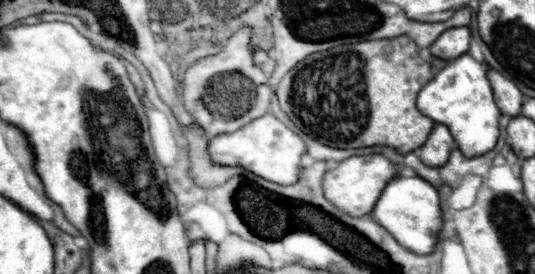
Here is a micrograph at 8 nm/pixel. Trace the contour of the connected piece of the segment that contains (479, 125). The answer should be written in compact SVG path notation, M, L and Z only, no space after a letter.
M462 54L448 62L418 94L418 110L450 128L454 142L466 158L482 156L496 146L500 110L494 102L492 88L486 78L486 66L476 62L470 54Z

